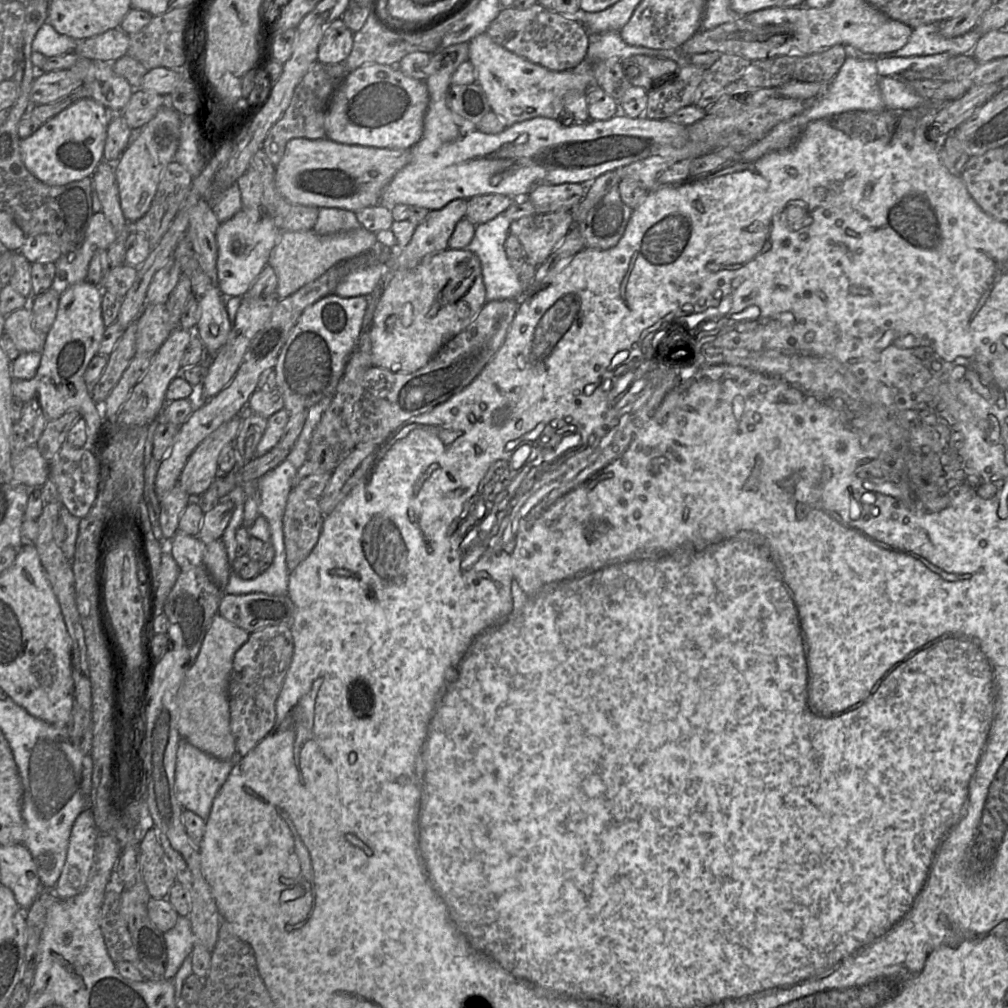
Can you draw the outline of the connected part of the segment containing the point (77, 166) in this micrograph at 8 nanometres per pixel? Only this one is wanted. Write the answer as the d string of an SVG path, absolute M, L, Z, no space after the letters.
M92 98L76 101L43 123L32 135L20 140L20 151L25 167L38 180L49 186L62 186L91 177L103 160L108 123L118 114L121 114L121 110L105 108Z

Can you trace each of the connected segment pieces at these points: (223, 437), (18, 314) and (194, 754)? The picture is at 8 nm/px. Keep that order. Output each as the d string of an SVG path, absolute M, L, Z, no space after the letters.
M242 413L234 416L229 421L220 425L192 452L178 478L178 485L191 497L199 497L201 494L203 494L217 477L219 474L219 454L225 445L234 443L241 423Z
M30 308L17 309L5 317L4 332L10 336L20 353L42 353L46 335L33 328Z
M180 739L176 752L175 792L183 809L193 811L206 820L218 791L226 781L235 765L235 759L220 760L196 748L184 739Z

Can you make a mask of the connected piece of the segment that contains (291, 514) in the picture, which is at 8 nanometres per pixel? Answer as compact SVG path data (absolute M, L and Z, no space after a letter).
M291 489L282 520L288 577L317 544L324 519L318 499Z

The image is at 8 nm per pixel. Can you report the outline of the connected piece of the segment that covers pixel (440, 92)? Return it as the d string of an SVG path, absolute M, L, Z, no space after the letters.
M463 42L455 45L451 45L446 48L439 48L434 53L431 54L431 60L427 67L427 78L425 80L428 94L429 94L429 103L423 120L423 134L421 139L413 145L411 150L411 160L409 163L404 166L400 171L396 173L393 179L389 184L383 189L380 198L379 204L387 207L393 207L397 204L405 204L408 206L419 206L426 208L428 210L438 210L443 208L449 202L456 199L470 199L477 195L484 194L502 194L505 196L512 197L514 200L518 198L527 197L527 195L538 185L551 184L559 185L563 183L579 183L588 185L598 176L608 172L614 171L623 166L629 165L638 160L647 158L652 155L658 155L659 152L667 149L681 149L689 141L687 127L680 124L673 123L668 119L652 120L644 116L638 118L629 118L628 116L619 112L619 103L618 103L618 114L613 116L608 120L589 120L585 123L575 123L573 125L562 125L558 119L550 119L546 117L535 117L529 120L515 123L511 126L507 126L502 132L498 134L486 134L479 131L475 124L466 120L465 118L459 116L453 112L447 105L447 92L451 85L450 79L452 74L456 71L458 66L468 60L469 55L469 43Z

